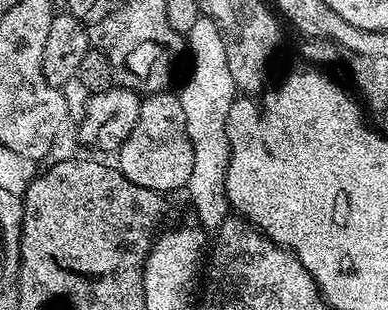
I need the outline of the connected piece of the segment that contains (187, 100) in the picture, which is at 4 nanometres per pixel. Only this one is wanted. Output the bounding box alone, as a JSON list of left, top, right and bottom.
[177,29,237,233]

